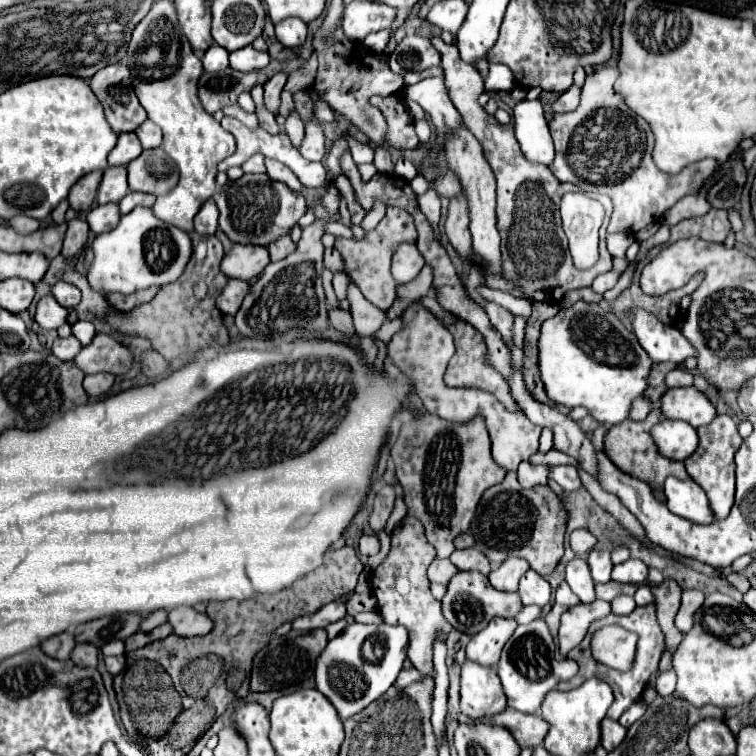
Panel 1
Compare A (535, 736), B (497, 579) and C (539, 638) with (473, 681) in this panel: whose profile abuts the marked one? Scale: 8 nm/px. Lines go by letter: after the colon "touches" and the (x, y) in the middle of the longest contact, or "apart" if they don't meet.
A: touches (498, 712)
B: apart
C: touches (502, 686)

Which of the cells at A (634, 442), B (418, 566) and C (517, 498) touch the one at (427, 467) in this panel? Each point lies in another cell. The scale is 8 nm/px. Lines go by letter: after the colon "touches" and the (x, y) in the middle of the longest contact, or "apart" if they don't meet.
A: apart
B: touches (424, 533)
C: touches (481, 497)

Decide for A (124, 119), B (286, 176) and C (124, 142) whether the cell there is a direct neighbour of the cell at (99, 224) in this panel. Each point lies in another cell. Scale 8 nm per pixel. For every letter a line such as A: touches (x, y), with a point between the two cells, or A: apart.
A: apart
B: apart
C: apart

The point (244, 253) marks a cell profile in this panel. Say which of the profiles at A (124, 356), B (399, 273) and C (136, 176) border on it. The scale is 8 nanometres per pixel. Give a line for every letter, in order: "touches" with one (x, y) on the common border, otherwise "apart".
A: apart
B: apart
C: apart

